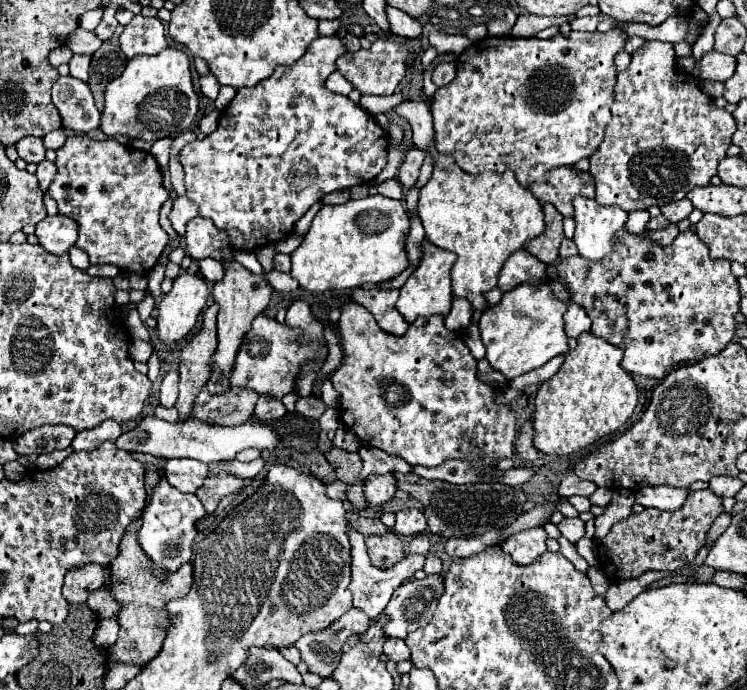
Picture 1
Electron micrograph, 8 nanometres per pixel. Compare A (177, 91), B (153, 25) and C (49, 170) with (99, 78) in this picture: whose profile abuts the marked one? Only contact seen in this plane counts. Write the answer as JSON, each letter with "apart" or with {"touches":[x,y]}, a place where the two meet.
{"A":{"touches":[109,82]},"B":{"touches":[120,47]},"C":"apart"}

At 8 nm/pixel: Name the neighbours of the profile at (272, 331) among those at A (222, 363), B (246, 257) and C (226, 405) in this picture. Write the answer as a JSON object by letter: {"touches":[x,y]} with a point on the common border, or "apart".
{"A":{"touches":[241,342]},"B":"apart","C":{"touches":[245,386]}}

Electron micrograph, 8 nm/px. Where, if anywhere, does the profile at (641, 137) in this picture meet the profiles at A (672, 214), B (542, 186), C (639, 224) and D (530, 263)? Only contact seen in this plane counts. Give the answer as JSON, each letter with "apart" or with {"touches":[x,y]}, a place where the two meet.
{"A":{"touches":[674,201]},"B":{"touches":[594,183]},"C":{"touches":[637,210]},"D":"apart"}

